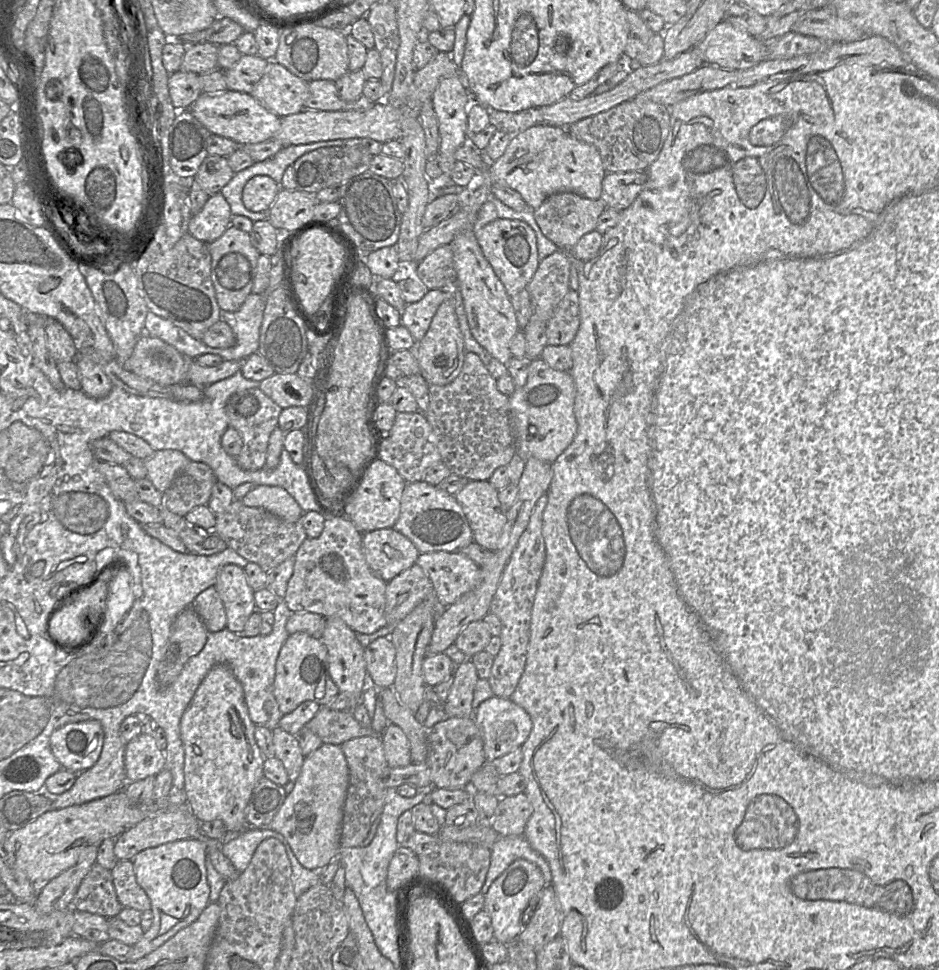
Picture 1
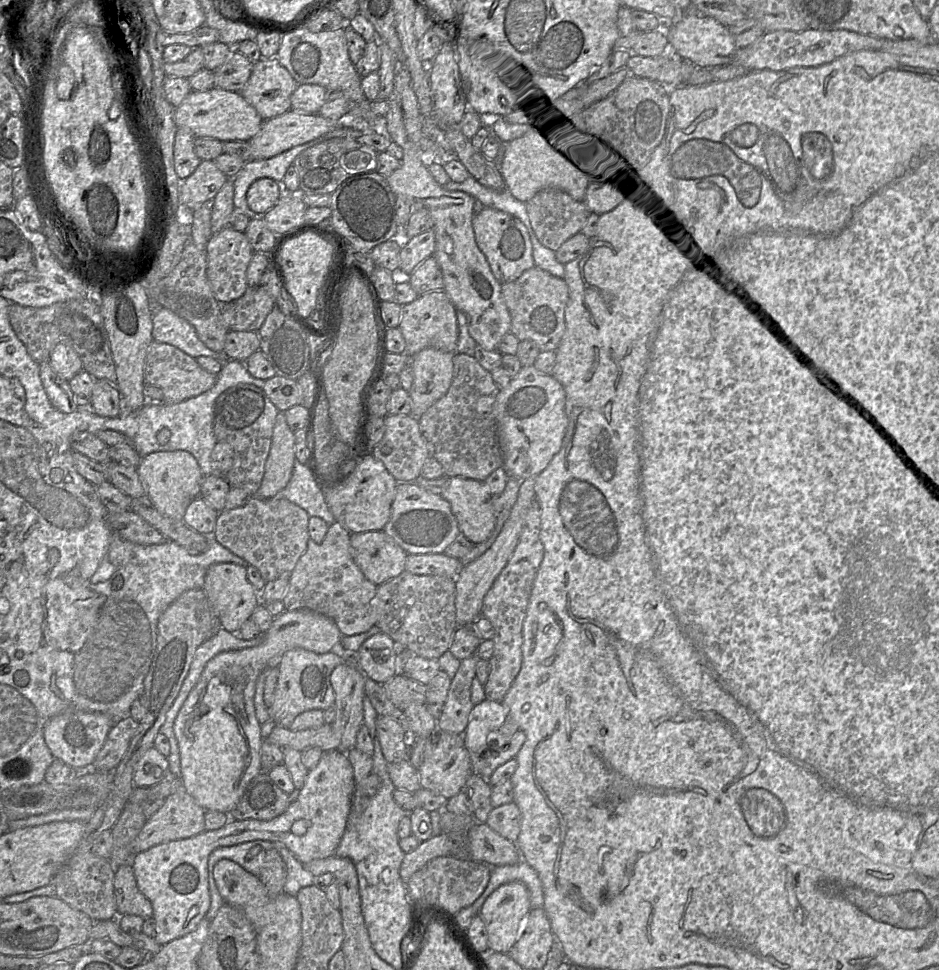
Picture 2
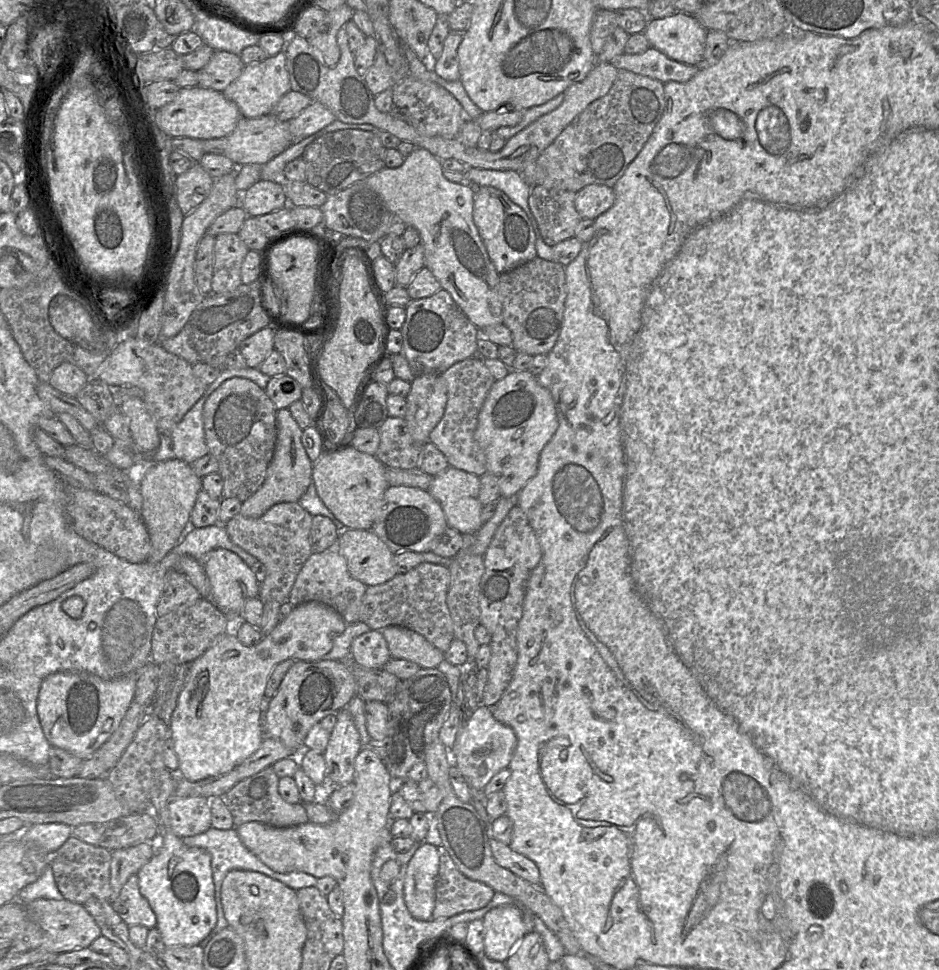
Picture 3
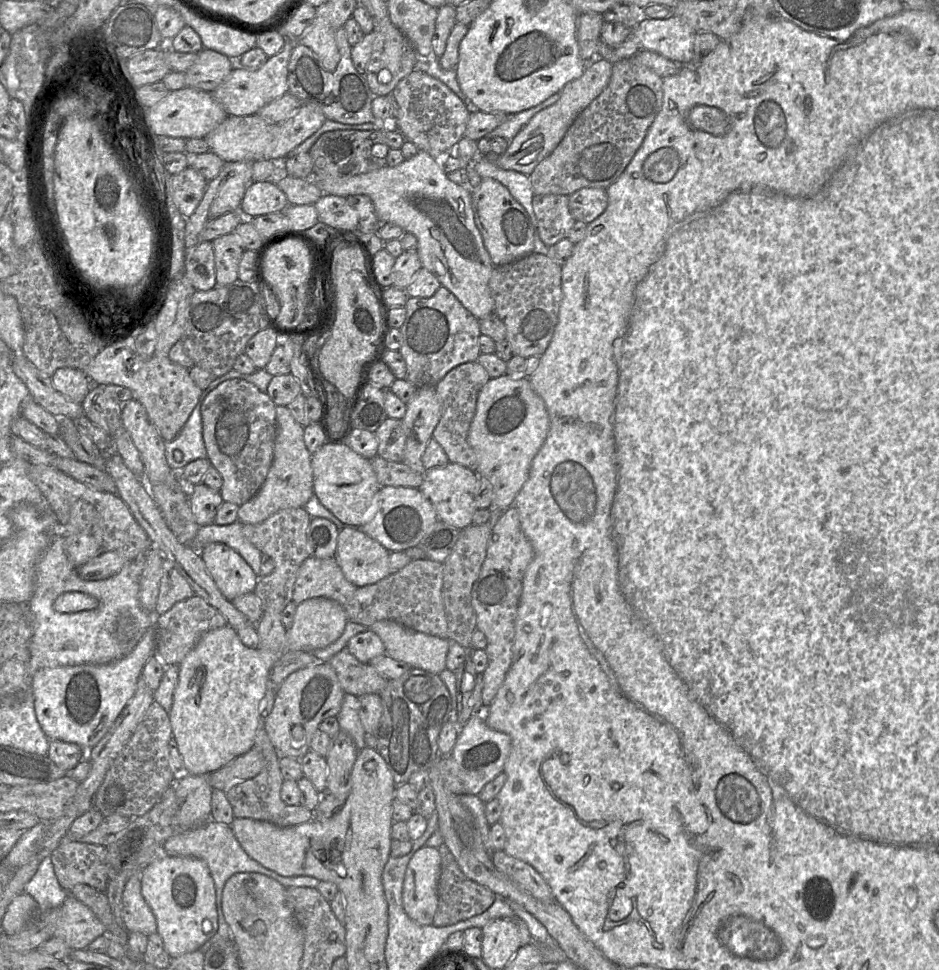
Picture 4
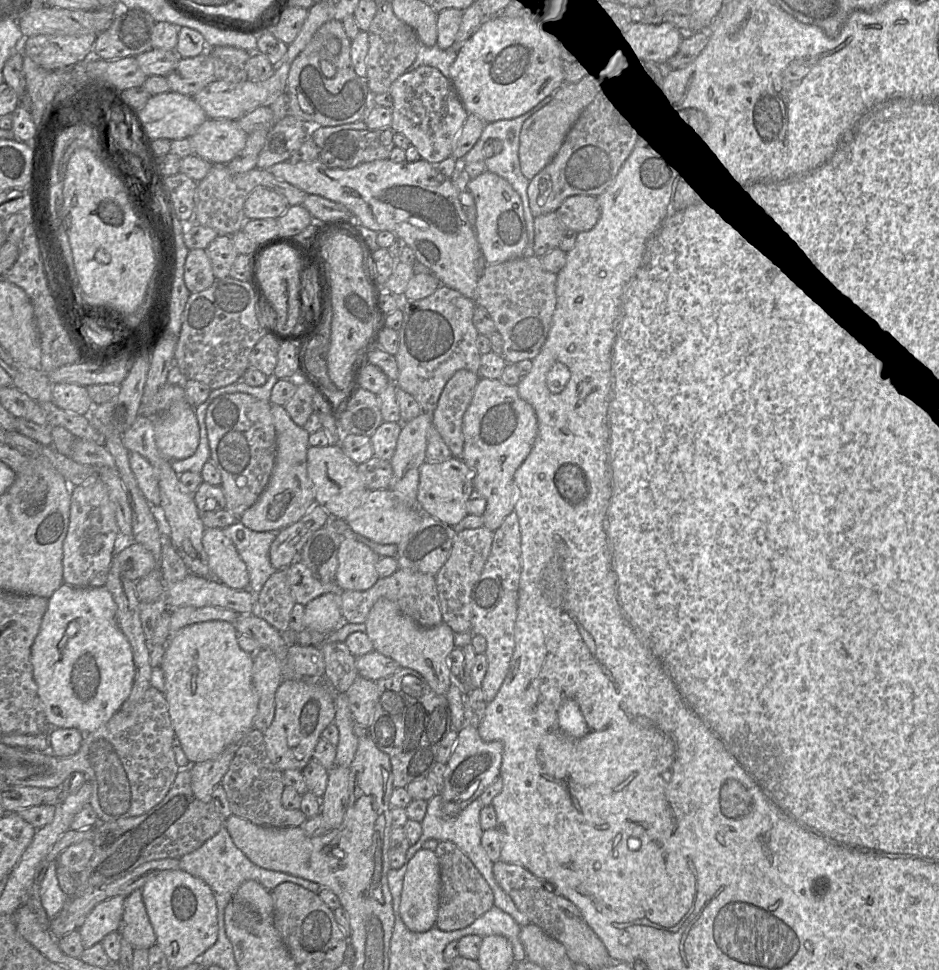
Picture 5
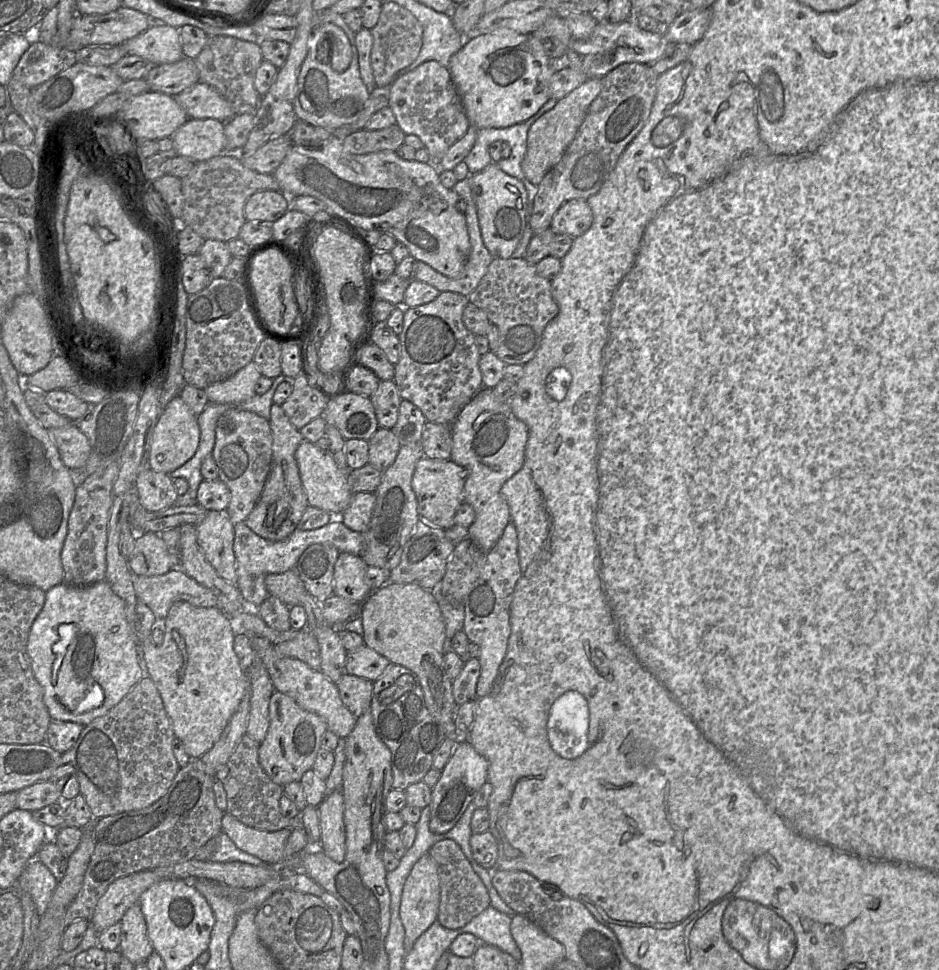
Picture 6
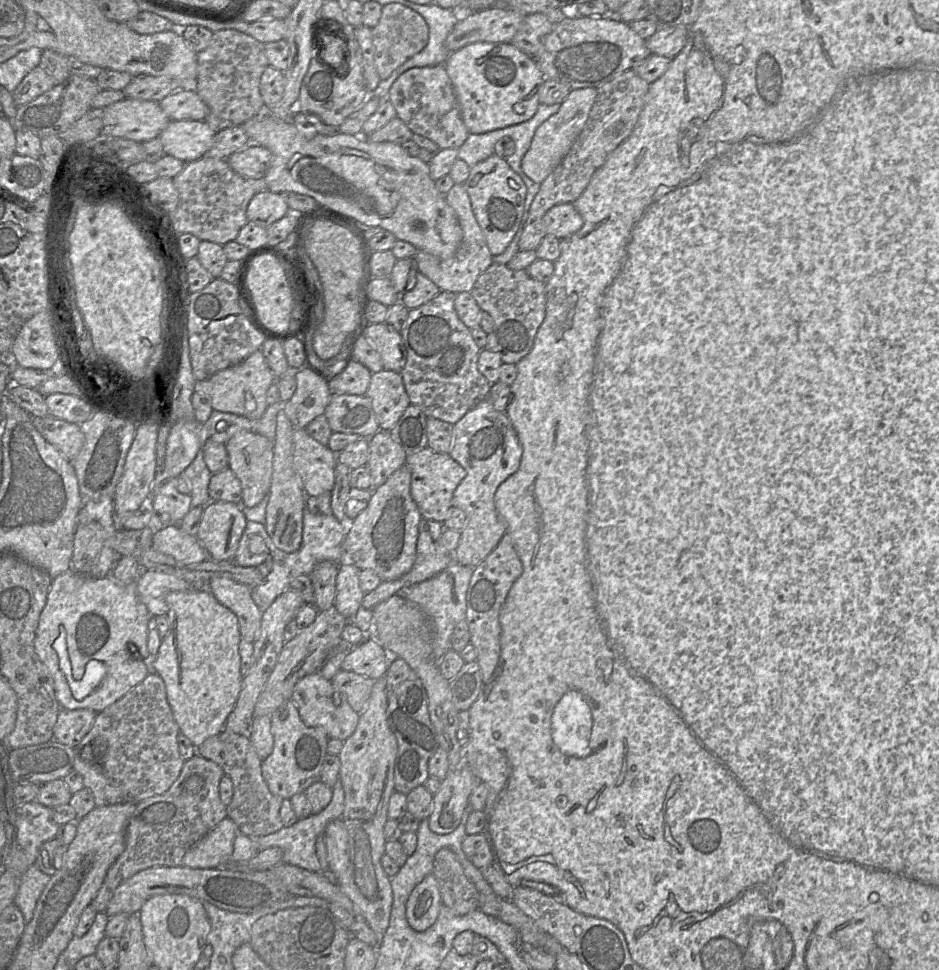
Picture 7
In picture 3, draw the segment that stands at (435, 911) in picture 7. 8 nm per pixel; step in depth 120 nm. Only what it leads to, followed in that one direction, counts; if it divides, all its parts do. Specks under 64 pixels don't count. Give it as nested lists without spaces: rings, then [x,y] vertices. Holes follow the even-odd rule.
[[[421,843],[408,863],[404,882],[406,907],[412,917],[419,921],[432,919],[438,870],[437,847]]]

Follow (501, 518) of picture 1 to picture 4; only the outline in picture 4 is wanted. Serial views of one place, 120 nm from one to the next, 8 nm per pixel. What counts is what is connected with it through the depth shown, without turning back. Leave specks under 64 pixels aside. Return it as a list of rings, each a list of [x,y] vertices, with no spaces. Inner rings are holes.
[[[449,462],[443,467],[424,470],[423,482],[418,488],[434,506],[438,520],[458,530],[472,524],[475,511],[475,496],[479,488],[479,476],[460,464]]]

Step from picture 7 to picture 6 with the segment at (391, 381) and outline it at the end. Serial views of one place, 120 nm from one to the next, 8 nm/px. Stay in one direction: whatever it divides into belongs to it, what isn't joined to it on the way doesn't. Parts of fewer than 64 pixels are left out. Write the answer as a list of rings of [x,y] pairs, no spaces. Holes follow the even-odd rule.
[[[380,380],[370,400],[374,406],[379,427],[392,429],[398,420],[402,398],[393,380]]]

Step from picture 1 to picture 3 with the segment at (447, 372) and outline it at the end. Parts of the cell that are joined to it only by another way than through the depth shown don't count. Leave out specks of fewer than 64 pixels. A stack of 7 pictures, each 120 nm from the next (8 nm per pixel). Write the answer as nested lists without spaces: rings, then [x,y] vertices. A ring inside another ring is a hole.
[[[442,373],[415,374],[406,396],[404,419],[412,437],[426,443],[429,434],[443,417],[447,389]]]

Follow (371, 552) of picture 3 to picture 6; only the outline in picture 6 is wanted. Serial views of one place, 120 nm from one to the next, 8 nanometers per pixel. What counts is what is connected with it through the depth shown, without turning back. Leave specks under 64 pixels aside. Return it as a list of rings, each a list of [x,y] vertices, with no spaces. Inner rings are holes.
[[[340,552],[334,565],[334,593],[356,603],[363,603],[373,591],[367,583],[367,565],[359,555]]]

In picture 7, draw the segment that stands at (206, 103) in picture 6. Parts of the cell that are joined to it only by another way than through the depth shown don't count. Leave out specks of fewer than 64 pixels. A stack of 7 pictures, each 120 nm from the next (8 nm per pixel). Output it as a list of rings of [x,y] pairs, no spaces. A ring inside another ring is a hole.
[[[180,88],[163,98],[160,106],[170,120],[205,120],[209,108],[194,88]]]

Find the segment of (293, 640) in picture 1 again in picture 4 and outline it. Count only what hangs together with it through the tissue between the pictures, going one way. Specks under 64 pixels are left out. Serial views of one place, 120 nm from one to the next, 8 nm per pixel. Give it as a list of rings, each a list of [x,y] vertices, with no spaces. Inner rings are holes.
[[[319,662],[291,673],[283,683],[278,686],[273,709],[265,720],[264,729],[275,749],[278,759],[290,757],[301,760],[309,751],[310,743],[319,724],[326,718],[336,716],[342,705],[345,695],[337,674],[328,662]]]

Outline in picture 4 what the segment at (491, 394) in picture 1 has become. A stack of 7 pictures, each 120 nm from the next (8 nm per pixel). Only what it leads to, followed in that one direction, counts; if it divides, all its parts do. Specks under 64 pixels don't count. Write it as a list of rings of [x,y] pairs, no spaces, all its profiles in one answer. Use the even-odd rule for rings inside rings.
[[[472,361],[451,369],[435,386],[441,404],[441,417],[432,438],[443,448],[449,462],[460,464],[475,472],[477,458],[468,444],[467,436],[475,415],[478,394],[489,379],[485,368],[478,361]]]

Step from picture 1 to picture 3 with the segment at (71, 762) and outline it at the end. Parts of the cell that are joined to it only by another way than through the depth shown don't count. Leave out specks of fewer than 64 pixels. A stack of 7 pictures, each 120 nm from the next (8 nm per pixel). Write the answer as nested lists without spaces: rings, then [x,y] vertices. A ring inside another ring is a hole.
[[[56,672],[42,682],[37,714],[43,734],[51,747],[63,749],[83,761],[113,734],[134,699],[136,674],[103,680],[88,672]]]

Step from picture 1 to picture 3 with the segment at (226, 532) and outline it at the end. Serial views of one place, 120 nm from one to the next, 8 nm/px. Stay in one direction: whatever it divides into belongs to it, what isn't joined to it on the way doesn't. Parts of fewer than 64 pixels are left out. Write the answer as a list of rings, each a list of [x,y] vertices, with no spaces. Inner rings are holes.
[[[298,502],[277,503],[258,518],[239,513],[224,524],[231,541],[265,566],[266,576],[258,596],[262,602],[269,599],[281,604],[288,602],[296,577],[312,553],[311,525],[312,516]]]

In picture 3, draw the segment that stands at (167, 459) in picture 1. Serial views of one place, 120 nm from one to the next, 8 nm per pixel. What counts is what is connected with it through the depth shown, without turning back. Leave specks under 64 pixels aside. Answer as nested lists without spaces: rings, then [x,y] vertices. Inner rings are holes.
[[[179,459],[151,463],[140,475],[140,493],[143,498],[140,516],[151,540],[148,561],[161,561],[178,544],[201,490],[202,478],[194,473],[190,464]]]

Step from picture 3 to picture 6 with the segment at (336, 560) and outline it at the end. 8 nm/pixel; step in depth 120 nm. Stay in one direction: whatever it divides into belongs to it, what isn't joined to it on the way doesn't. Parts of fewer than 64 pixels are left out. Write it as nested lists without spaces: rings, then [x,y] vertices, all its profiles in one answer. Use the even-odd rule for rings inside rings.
[[[295,568],[284,573],[268,574],[265,585],[270,595],[276,596],[288,606],[300,604],[303,594],[307,592]]]

